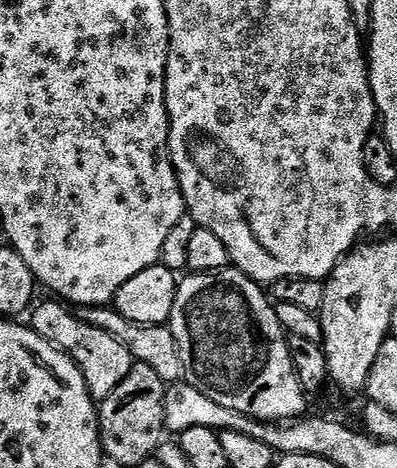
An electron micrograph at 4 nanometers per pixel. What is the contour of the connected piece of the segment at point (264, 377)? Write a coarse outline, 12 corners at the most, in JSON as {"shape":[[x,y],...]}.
{"shape":[[189,272],[167,323],[183,381],[223,408],[306,413],[266,291]]}

